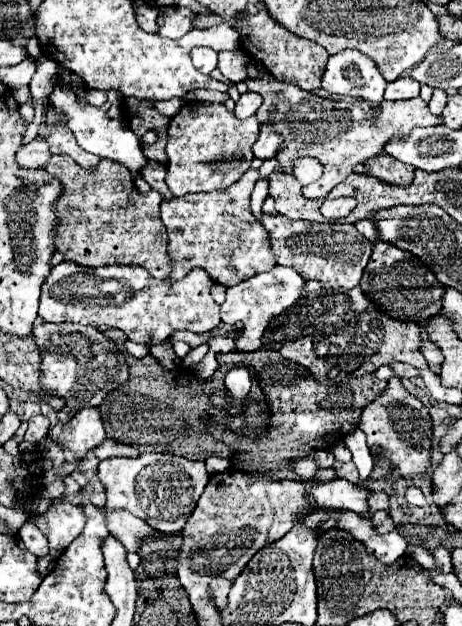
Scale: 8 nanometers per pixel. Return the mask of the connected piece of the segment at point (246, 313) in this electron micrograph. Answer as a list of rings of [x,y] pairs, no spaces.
[[[277,264],[271,272],[251,276],[243,284],[227,288],[227,298],[221,304],[221,320],[229,322],[229,324],[235,324],[237,320],[241,320],[245,324],[245,328],[235,338],[237,350],[241,350],[241,352],[259,350],[261,348],[261,338],[263,338],[269,322],[275,316],[289,310],[299,298],[305,296],[305,284],[307,284],[307,278],[303,278],[297,268]]]

